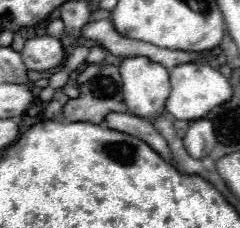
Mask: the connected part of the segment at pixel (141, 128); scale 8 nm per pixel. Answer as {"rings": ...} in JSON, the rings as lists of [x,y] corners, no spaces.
{"rings":[[[108,113],[104,121],[114,131],[124,131],[132,137],[144,139],[144,143],[148,143],[158,155],[162,155],[166,161],[170,161],[172,155],[170,155],[170,149],[168,149],[164,137],[160,133],[156,135],[156,129],[148,119],[140,119],[138,115],[132,115],[132,113]]]}

